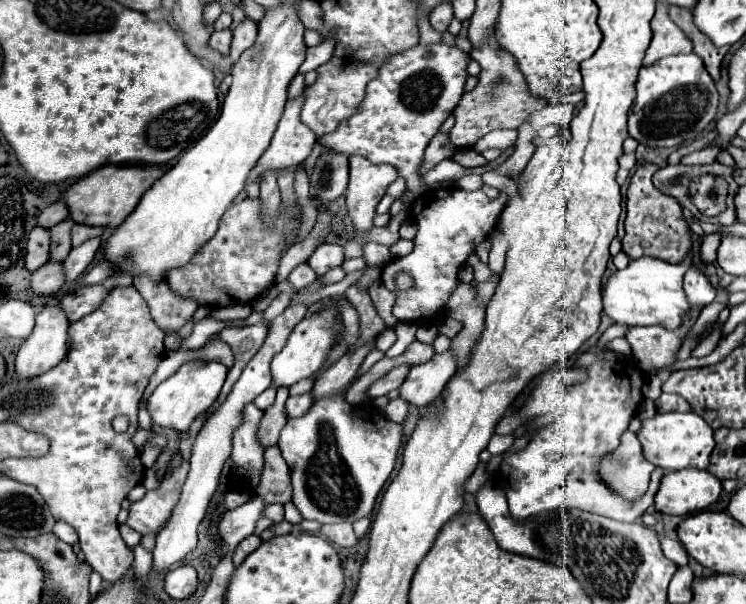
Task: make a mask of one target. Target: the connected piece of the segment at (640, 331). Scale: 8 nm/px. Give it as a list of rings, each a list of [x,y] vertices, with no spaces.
[[[690,322],[690,326],[682,326],[682,330],[662,330],[662,326],[634,326],[626,334],[626,340],[632,346],[638,366],[646,374],[658,374],[660,370],[672,368],[678,362],[676,354],[692,326],[694,322]]]

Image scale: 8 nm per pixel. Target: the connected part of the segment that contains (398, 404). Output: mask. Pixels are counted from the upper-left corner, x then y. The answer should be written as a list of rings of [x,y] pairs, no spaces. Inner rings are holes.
[[[396,398],[386,405],[383,414],[386,418],[390,418],[390,420],[402,424],[407,416],[408,409],[409,405],[406,402],[400,398]]]

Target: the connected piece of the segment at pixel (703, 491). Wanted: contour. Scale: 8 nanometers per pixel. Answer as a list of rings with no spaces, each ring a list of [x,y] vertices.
[[[706,470],[666,472],[660,480],[654,508],[660,514],[694,514],[708,508],[720,496],[722,484]]]

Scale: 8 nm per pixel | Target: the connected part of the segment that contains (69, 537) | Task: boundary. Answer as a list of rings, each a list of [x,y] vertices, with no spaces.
[[[56,522],[54,534],[56,534],[60,540],[64,540],[66,544],[70,544],[70,546],[78,544],[78,534],[76,534],[76,530],[74,530],[72,526],[68,526],[66,522]]]

